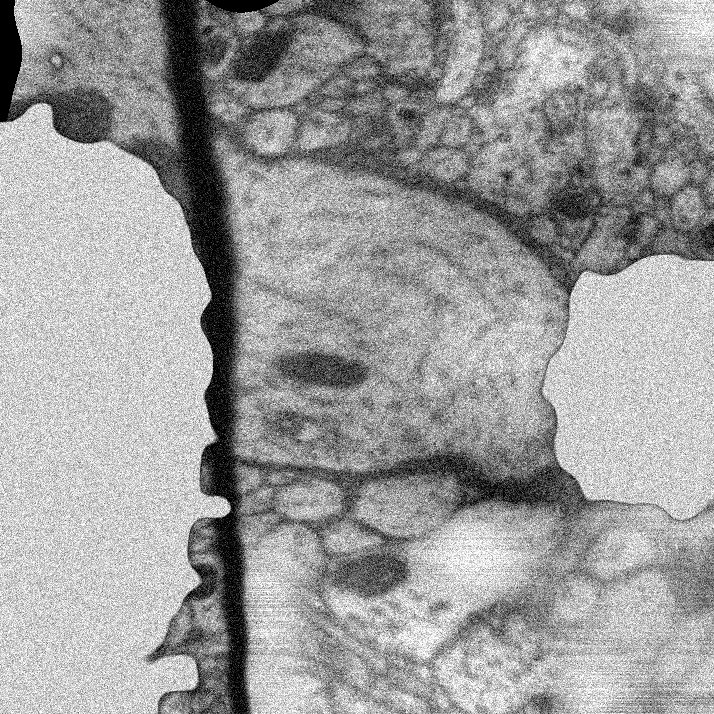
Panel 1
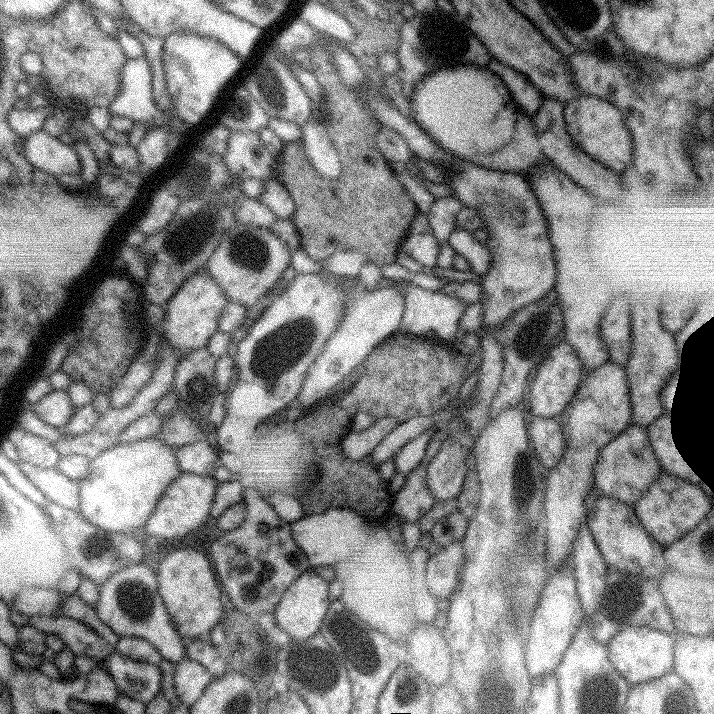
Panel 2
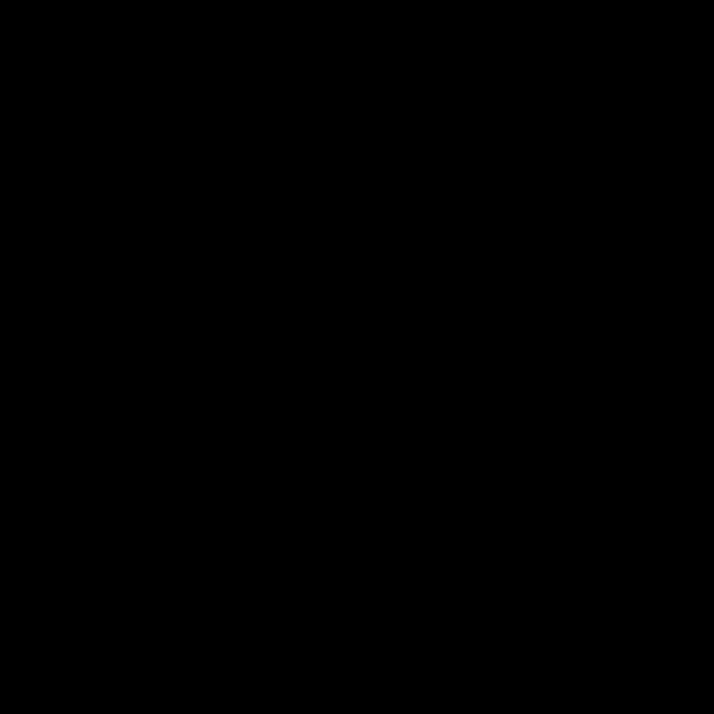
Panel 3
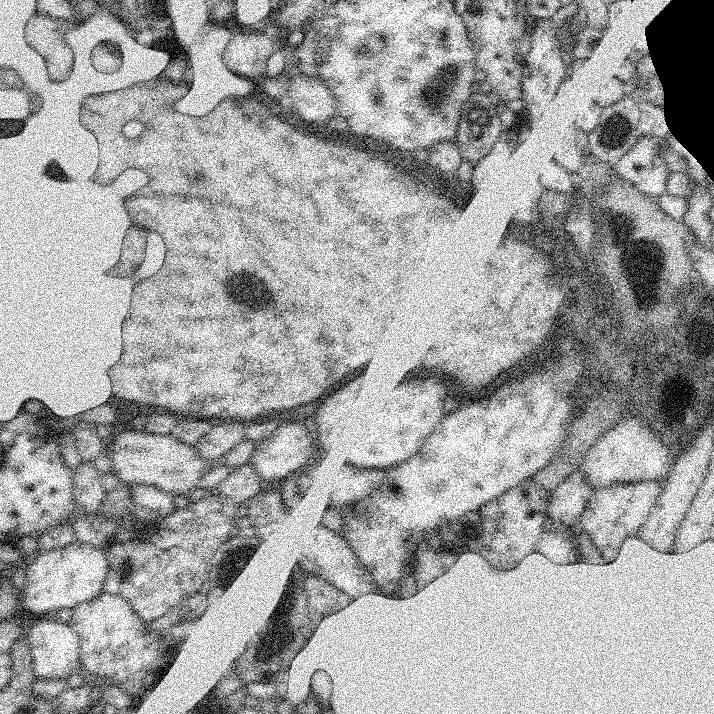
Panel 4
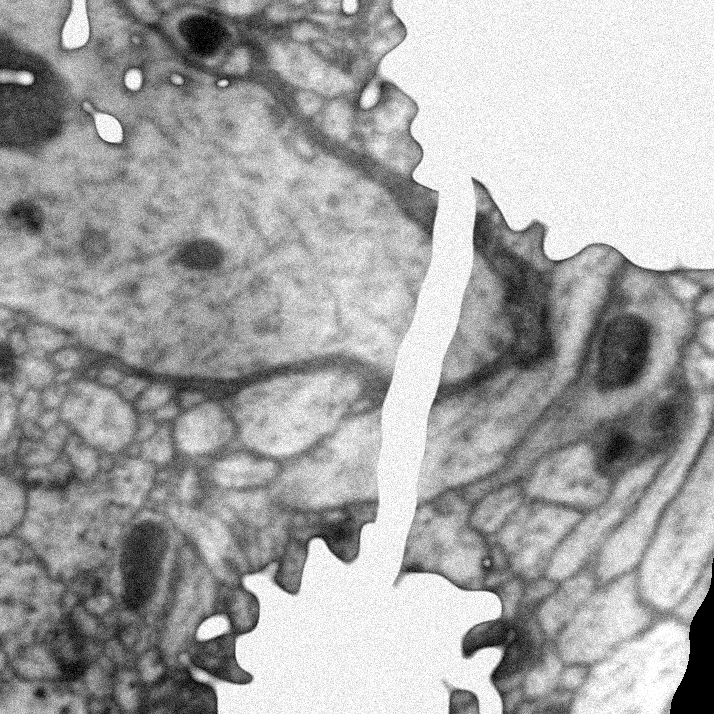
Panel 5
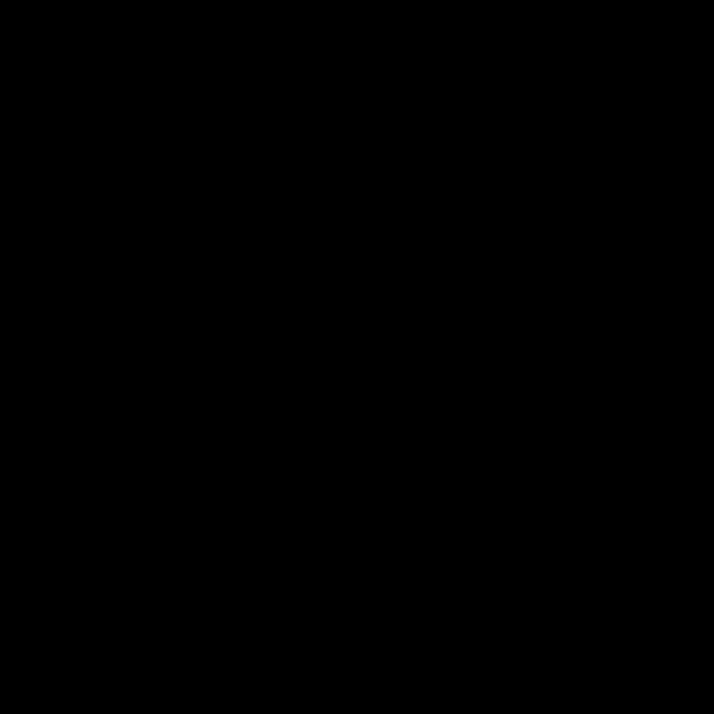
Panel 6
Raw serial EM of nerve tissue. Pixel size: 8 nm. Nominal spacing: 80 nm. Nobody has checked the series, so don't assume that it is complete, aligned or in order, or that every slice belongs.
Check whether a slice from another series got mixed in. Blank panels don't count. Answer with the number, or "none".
2

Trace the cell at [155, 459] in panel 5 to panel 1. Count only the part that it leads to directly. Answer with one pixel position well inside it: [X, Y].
[245, 530]

